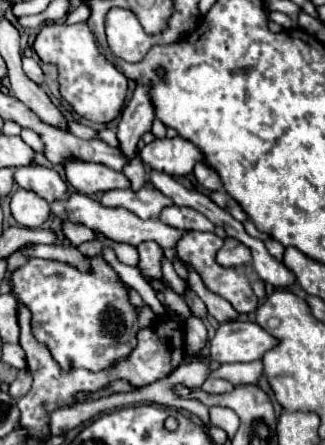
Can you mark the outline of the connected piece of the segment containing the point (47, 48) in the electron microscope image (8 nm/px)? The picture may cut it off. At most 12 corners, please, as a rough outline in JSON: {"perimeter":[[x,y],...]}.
{"perimeter":[[86,22],[48,24],[34,46],[76,114],[108,124],[128,78]]}

